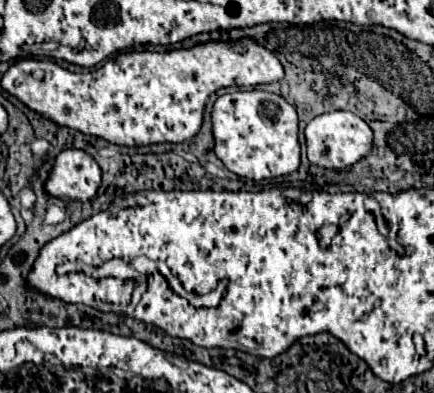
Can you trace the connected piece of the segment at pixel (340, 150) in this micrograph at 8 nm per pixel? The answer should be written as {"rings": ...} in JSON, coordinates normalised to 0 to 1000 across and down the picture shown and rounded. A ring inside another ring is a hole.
{"rings":[[[774,280],[728,295],[705,321],[705,366],[710,366],[710,407],[719,417],[756,433],[793,433],[857,387],[857,331],[816,285]]]}

